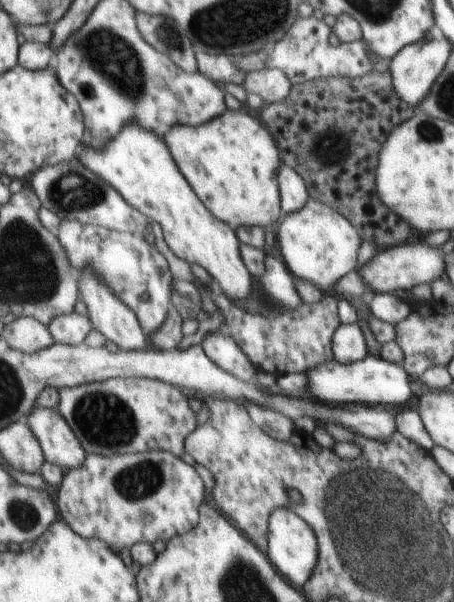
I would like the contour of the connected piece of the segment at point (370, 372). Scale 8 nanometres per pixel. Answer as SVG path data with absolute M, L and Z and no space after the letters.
M367 355L363 360L344 365L335 359L328 363L311 367L305 371L307 375L306 392L311 399L331 405L356 404L399 406L411 398L409 376L401 364L372 355Z

